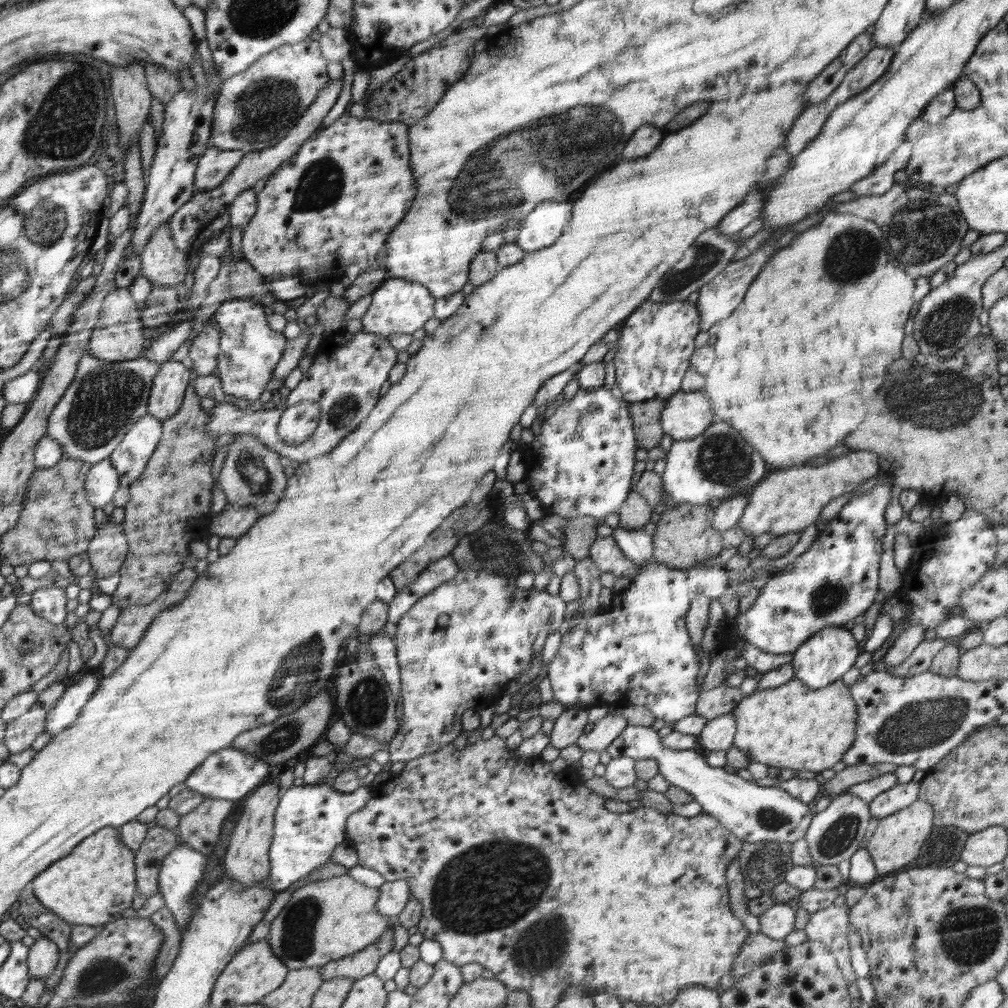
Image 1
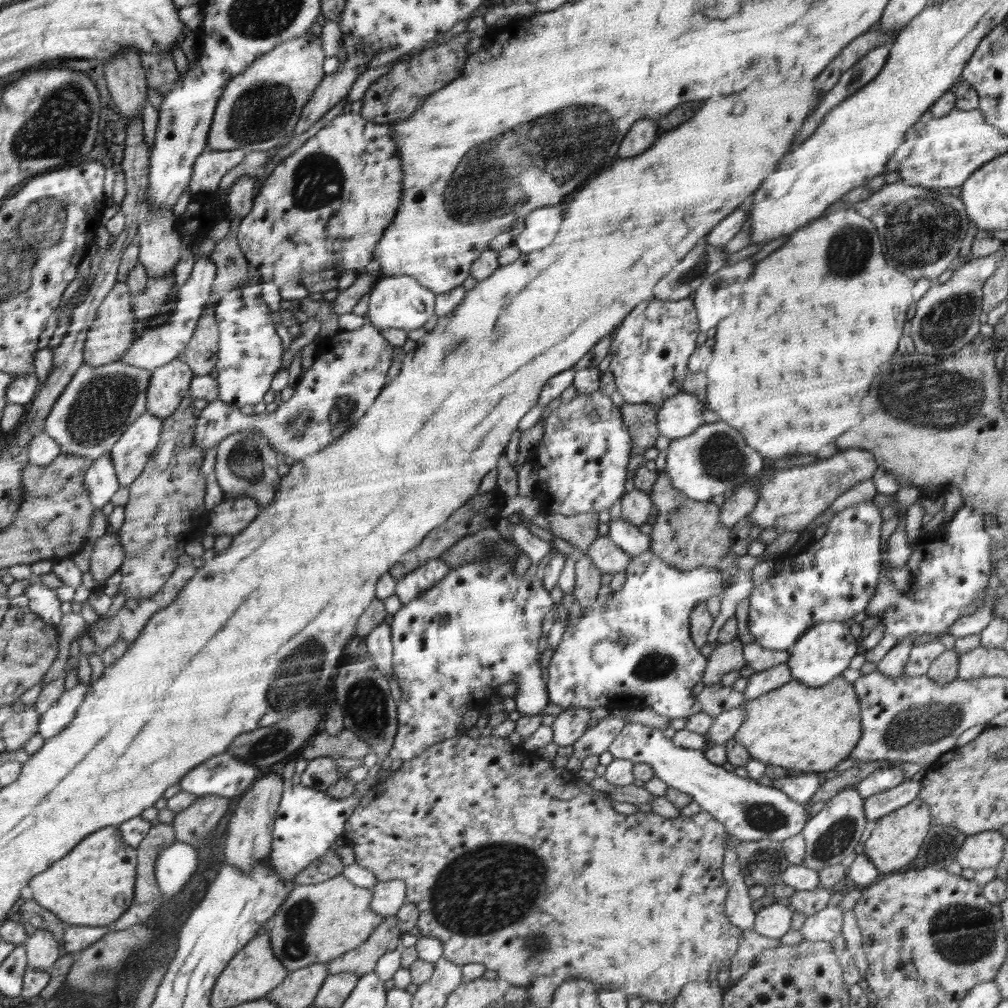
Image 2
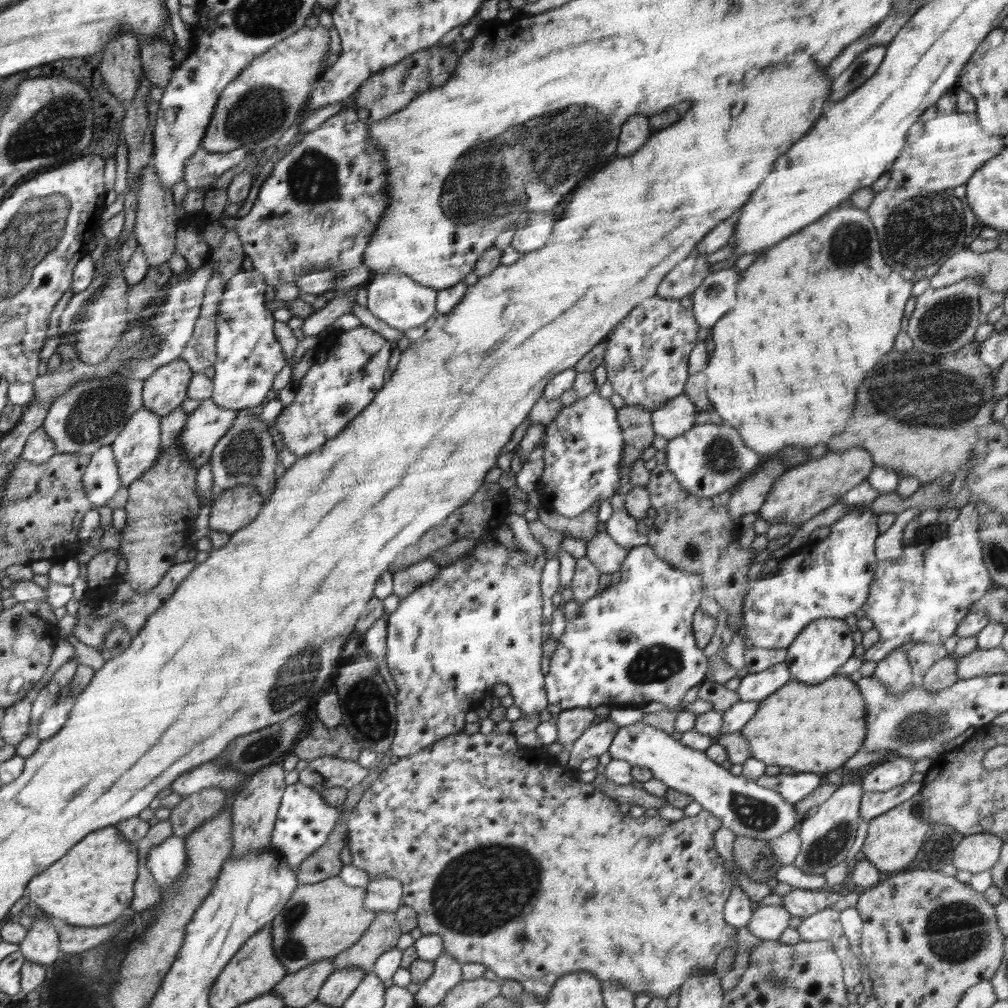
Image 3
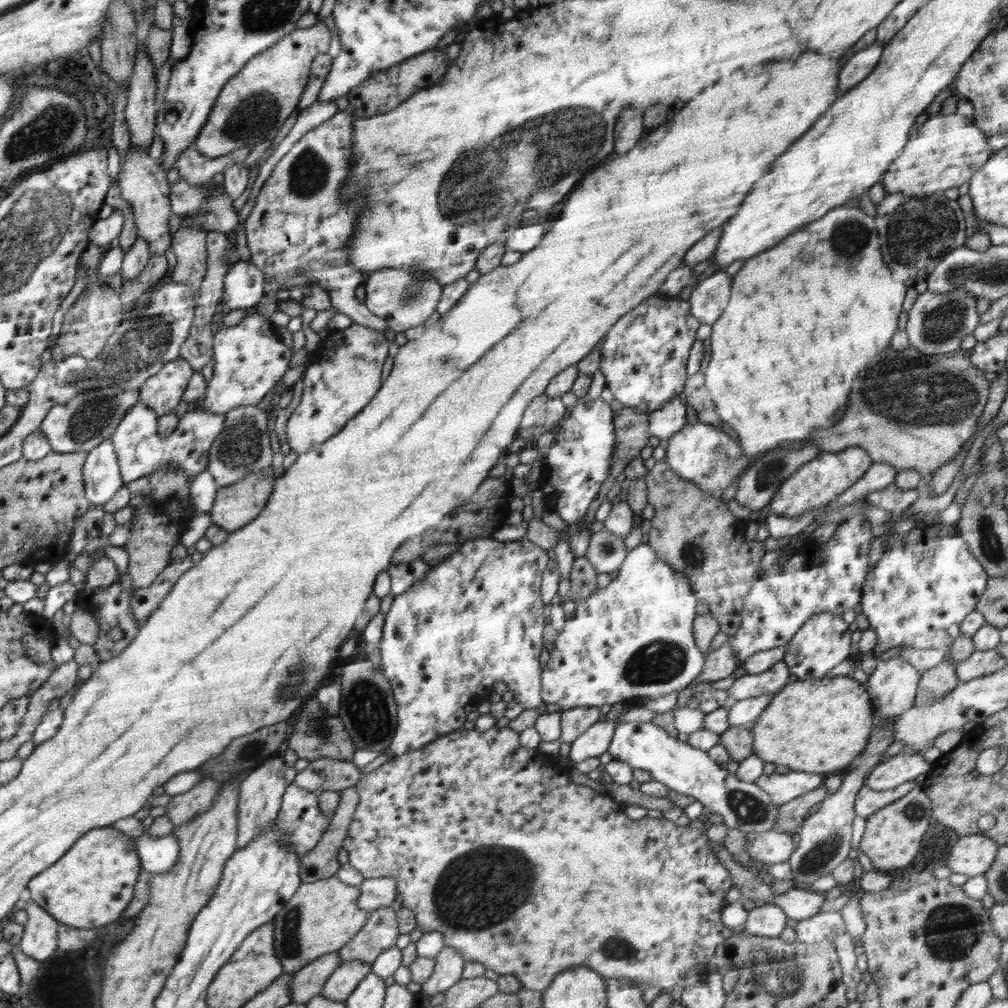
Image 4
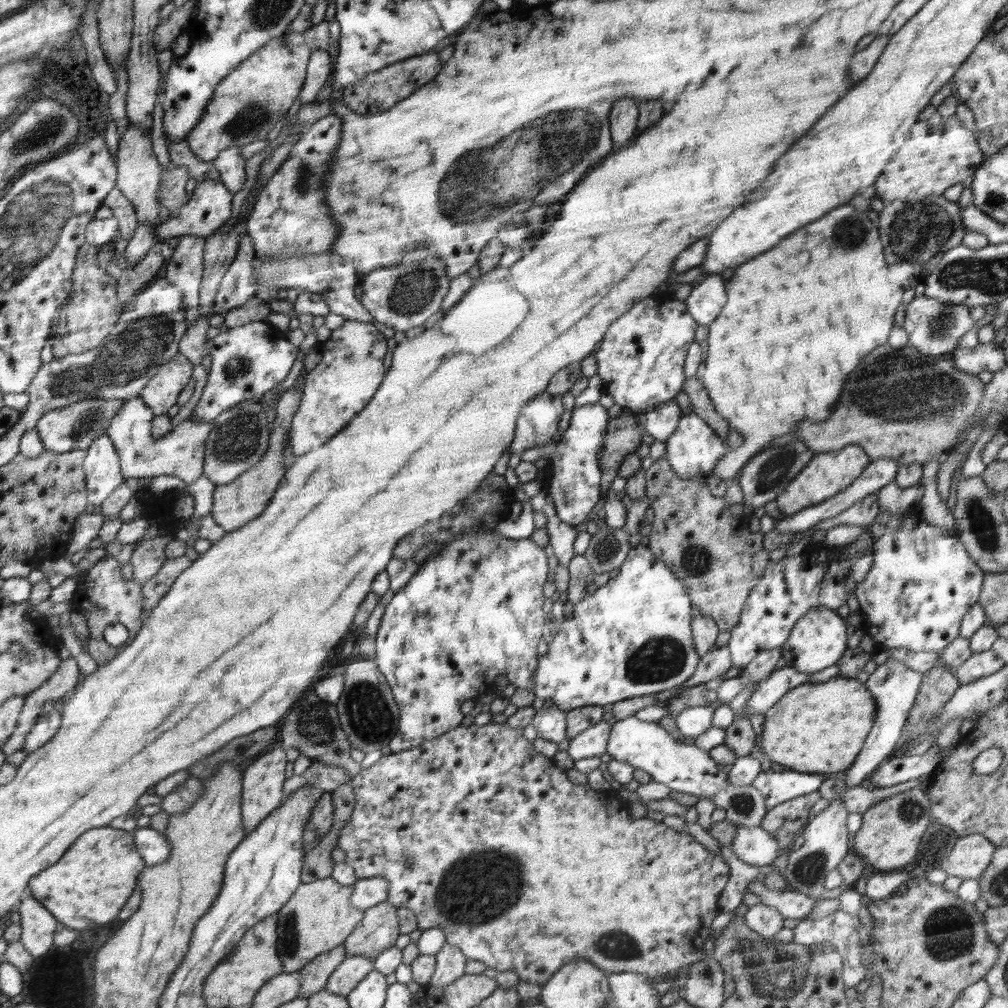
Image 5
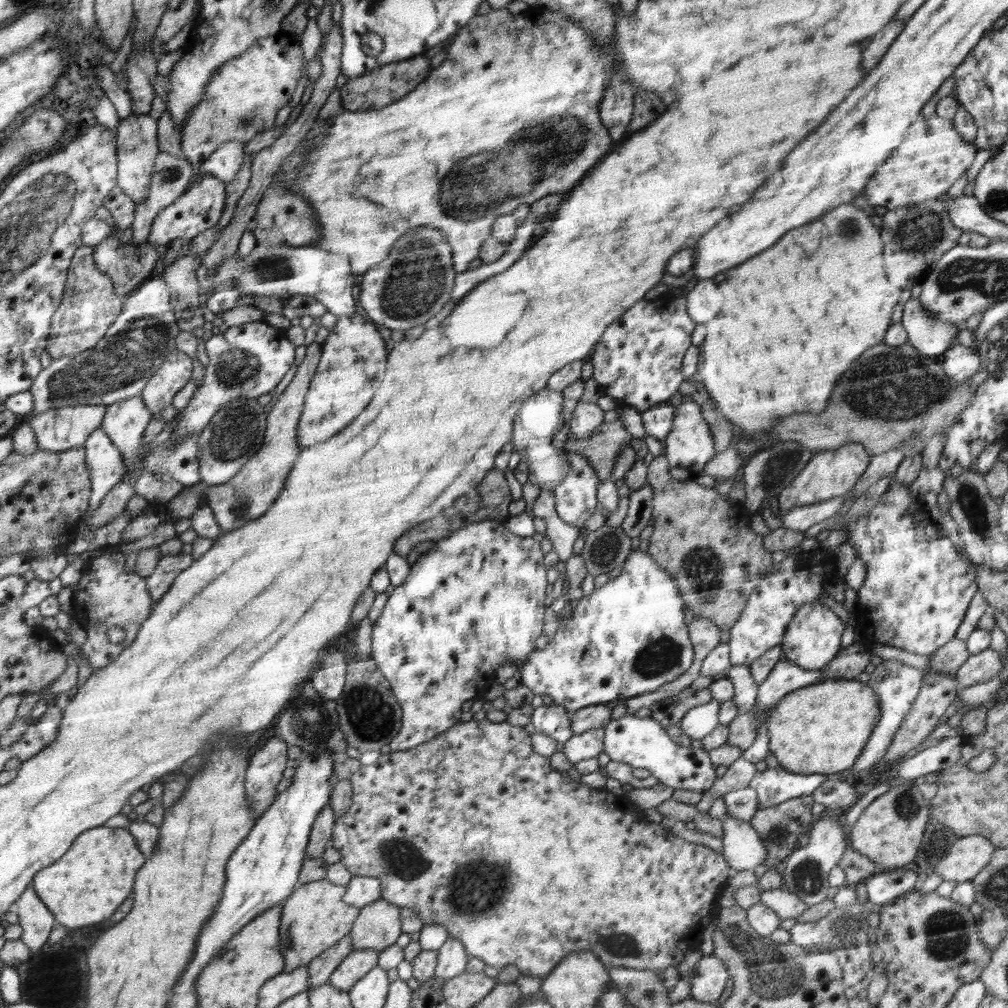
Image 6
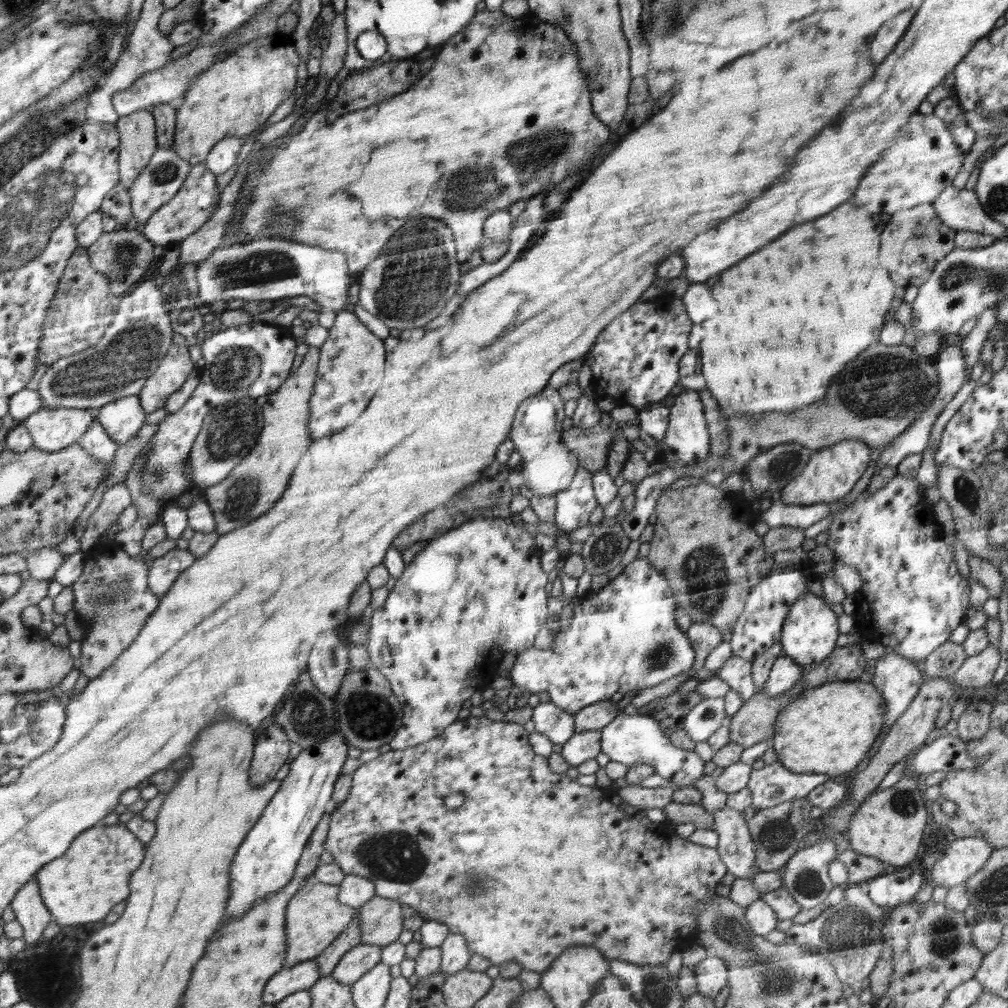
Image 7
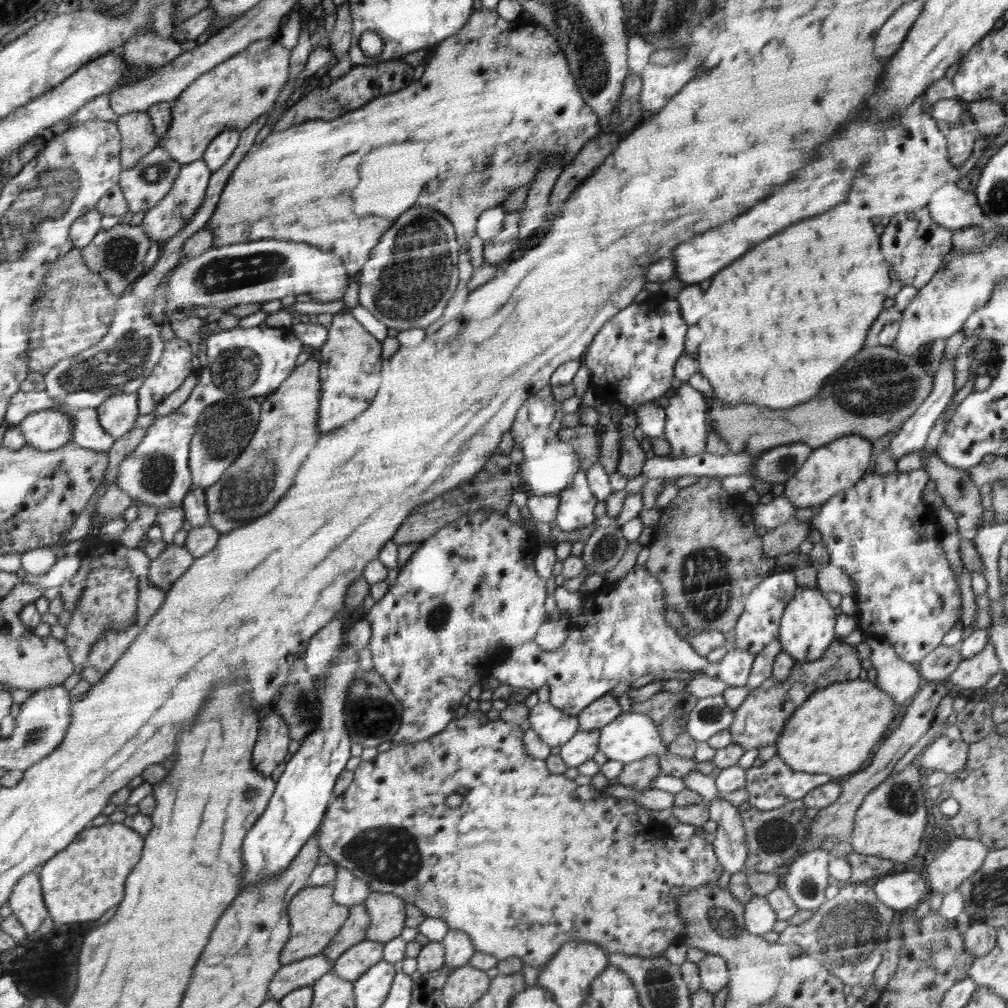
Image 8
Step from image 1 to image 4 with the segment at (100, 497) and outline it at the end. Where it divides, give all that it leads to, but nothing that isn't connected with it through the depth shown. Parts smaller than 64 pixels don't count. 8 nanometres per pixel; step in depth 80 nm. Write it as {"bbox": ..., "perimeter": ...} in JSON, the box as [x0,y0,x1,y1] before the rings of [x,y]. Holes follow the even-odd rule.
{"bbox":[84,440,126,507],"perimeter":[[[111,440],[102,441],[87,454],[84,468],[86,498],[94,507],[101,507],[126,484],[122,482],[117,454]]]}

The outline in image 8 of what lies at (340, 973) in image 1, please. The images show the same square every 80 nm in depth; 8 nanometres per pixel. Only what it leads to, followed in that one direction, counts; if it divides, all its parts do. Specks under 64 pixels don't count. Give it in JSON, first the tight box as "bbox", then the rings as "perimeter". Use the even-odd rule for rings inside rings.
{"bbox":[362,892,405,944],"perimeter":[[[371,892],[362,904],[370,917],[366,939],[385,944],[405,929],[405,899],[395,894]]]}

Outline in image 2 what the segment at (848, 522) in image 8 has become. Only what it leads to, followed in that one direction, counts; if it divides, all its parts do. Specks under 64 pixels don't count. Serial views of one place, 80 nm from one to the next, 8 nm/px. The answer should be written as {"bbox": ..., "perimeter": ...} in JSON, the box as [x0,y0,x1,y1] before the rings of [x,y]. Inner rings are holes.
{"bbox":[864,505,993,663],"perimeter":[[[968,505],[960,508],[950,521],[944,521],[941,515],[935,516],[925,526],[922,525],[919,537],[910,545],[913,552],[906,564],[901,567],[886,567],[880,571],[878,584],[865,613],[870,617],[878,616],[879,622],[885,629],[882,640],[874,648],[864,653],[868,662],[877,663],[882,660],[891,648],[894,648],[910,634],[946,636],[949,634],[949,626],[962,617],[962,610],[964,611],[966,606],[978,599],[979,594],[988,585],[988,579],[992,572],[990,555],[993,538],[986,533],[983,518],[982,513]]]}

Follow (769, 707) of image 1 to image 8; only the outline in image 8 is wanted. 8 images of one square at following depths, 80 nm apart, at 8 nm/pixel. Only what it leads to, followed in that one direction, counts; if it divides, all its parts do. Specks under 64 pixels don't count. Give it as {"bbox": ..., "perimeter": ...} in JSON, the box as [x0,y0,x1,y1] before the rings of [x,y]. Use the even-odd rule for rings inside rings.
{"bbox":[775,679,898,778],"perimeter":[[[868,679],[834,683],[813,693],[800,705],[775,742],[777,756],[794,770],[810,774],[829,774],[838,778],[856,772],[882,740],[892,720],[898,716],[897,704]]]}

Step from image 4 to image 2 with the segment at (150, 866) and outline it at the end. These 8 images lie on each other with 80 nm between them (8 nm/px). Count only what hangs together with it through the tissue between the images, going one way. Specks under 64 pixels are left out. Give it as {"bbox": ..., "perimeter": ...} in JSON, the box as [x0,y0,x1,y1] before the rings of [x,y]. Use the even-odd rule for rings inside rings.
{"bbox":[155,841,199,900],"perimeter":[[[174,841],[164,848],[155,864],[155,877],[163,900],[174,898],[188,884],[199,862],[197,849],[191,844]]]}

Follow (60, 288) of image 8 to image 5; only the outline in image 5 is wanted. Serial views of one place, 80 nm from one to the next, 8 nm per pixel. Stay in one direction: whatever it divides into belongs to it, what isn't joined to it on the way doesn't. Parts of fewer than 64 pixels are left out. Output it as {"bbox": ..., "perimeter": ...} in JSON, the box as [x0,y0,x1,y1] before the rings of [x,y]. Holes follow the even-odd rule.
{"bbox":[52,243,122,358],"perimeter":[[[85,243],[79,248],[76,265],[73,270],[73,290],[65,307],[59,311],[58,324],[52,338],[53,358],[62,358],[72,354],[80,354],[96,348],[107,340],[112,326],[122,314],[122,304],[116,298],[117,279],[101,269],[97,262],[98,246]]]}

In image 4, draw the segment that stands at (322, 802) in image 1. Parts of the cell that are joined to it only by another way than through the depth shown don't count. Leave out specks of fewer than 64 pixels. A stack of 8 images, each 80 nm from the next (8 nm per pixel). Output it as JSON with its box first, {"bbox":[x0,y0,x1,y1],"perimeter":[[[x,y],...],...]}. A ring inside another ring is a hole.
{"bbox":[276,784,330,859],"perimeter":[[[291,784],[286,789],[285,798],[281,804],[281,814],[276,821],[279,831],[283,834],[283,837],[289,840],[300,859],[313,846],[318,844],[329,825],[330,818],[326,818],[318,808],[317,795],[318,792],[312,792]]]}

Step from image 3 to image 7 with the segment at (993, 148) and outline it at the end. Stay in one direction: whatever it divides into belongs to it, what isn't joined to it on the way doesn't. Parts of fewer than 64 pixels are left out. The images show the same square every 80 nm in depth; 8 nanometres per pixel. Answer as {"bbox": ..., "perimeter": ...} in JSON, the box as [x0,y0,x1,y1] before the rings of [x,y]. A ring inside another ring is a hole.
{"bbox":[854,111,968,217],"perimeter":[[[927,111],[926,114],[917,112],[914,116],[910,116],[906,125],[898,129],[894,144],[882,152],[882,156],[872,163],[870,170],[866,170],[866,174],[862,176],[862,184],[856,190],[858,194],[854,194],[854,202],[860,204],[862,214],[870,217],[880,212],[892,215],[899,210],[908,210],[920,204],[932,203],[945,186],[952,185],[967,154],[968,152],[960,150],[954,142],[947,122],[937,118],[932,111]]]}

